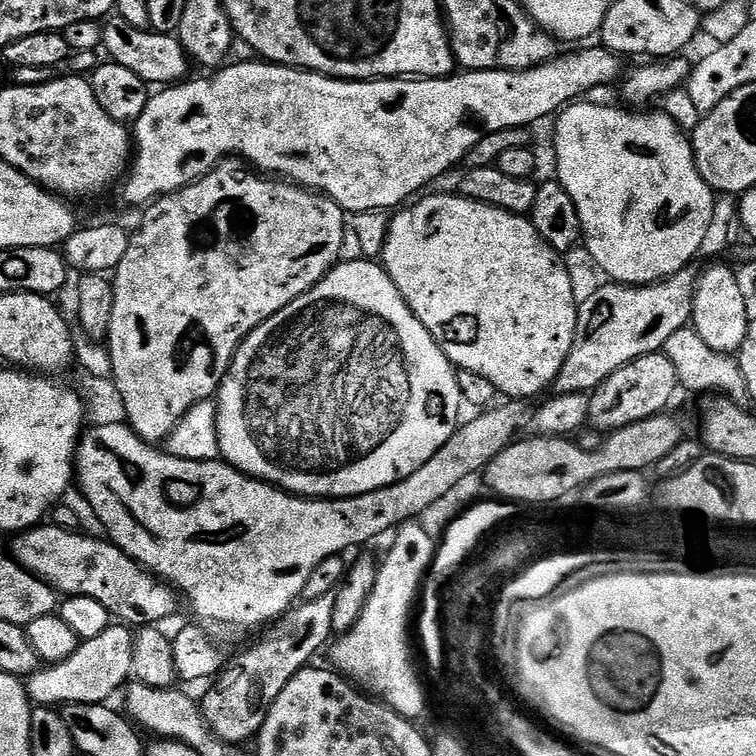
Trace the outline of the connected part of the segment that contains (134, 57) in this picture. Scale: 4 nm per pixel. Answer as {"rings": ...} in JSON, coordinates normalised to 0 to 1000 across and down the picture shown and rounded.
{"rings":[[[144,20],[135,32],[135,63],[143,67],[142,78],[156,87],[167,87],[197,114],[226,114],[237,111],[250,99],[251,81],[231,46],[204,42],[196,37],[172,34],[160,21]]]}

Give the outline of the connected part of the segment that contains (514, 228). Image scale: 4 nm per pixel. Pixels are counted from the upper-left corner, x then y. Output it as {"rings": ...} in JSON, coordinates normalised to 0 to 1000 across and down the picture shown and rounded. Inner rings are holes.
{"rings":[[[602,253],[598,254],[577,254],[573,259],[557,258],[549,267],[530,274],[520,284],[525,286],[515,294],[513,308],[508,312],[508,344],[505,343],[508,361],[513,364],[521,378],[526,378],[526,389],[532,389],[537,405],[542,405],[553,426],[563,431],[573,452],[587,464],[590,474],[599,484],[610,492],[632,495],[643,500],[643,505],[653,509],[663,525],[693,532],[697,524],[709,524],[713,519],[722,513],[729,515],[734,509],[735,496],[743,489],[743,479],[749,479],[749,468],[754,468],[754,458],[759,452],[765,396],[754,376],[754,366],[746,353],[745,343],[716,315],[712,304],[706,304],[698,286],[681,286],[679,280],[623,265]]]}

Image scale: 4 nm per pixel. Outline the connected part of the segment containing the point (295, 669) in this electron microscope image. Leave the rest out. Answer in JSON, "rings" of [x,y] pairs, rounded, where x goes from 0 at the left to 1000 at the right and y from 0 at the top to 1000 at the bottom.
{"rings":[[[439,786],[393,798],[369,821],[368,836],[360,837],[335,857],[325,858],[319,868],[312,868],[308,873],[306,869],[296,888],[284,896],[279,906],[282,910],[271,918],[270,926],[263,927],[270,958],[290,979],[317,987],[328,981],[323,979],[332,980],[343,975],[352,955],[352,944],[357,934],[362,934],[362,923],[368,923],[368,918],[378,913],[378,902],[384,902],[384,897],[389,897],[389,892],[394,892],[401,884],[409,882],[417,874],[413,872],[423,861],[427,864],[431,853],[440,845],[438,824],[442,799]]]}

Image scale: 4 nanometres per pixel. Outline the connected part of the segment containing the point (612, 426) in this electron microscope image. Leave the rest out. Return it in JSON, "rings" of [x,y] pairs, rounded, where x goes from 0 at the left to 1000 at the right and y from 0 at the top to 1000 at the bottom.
{"rings":[[[877,464],[861,466],[812,489],[791,509],[778,530],[776,560],[794,574],[815,571],[839,558],[874,549],[893,519],[897,519],[897,509],[892,481],[878,471]]]}

